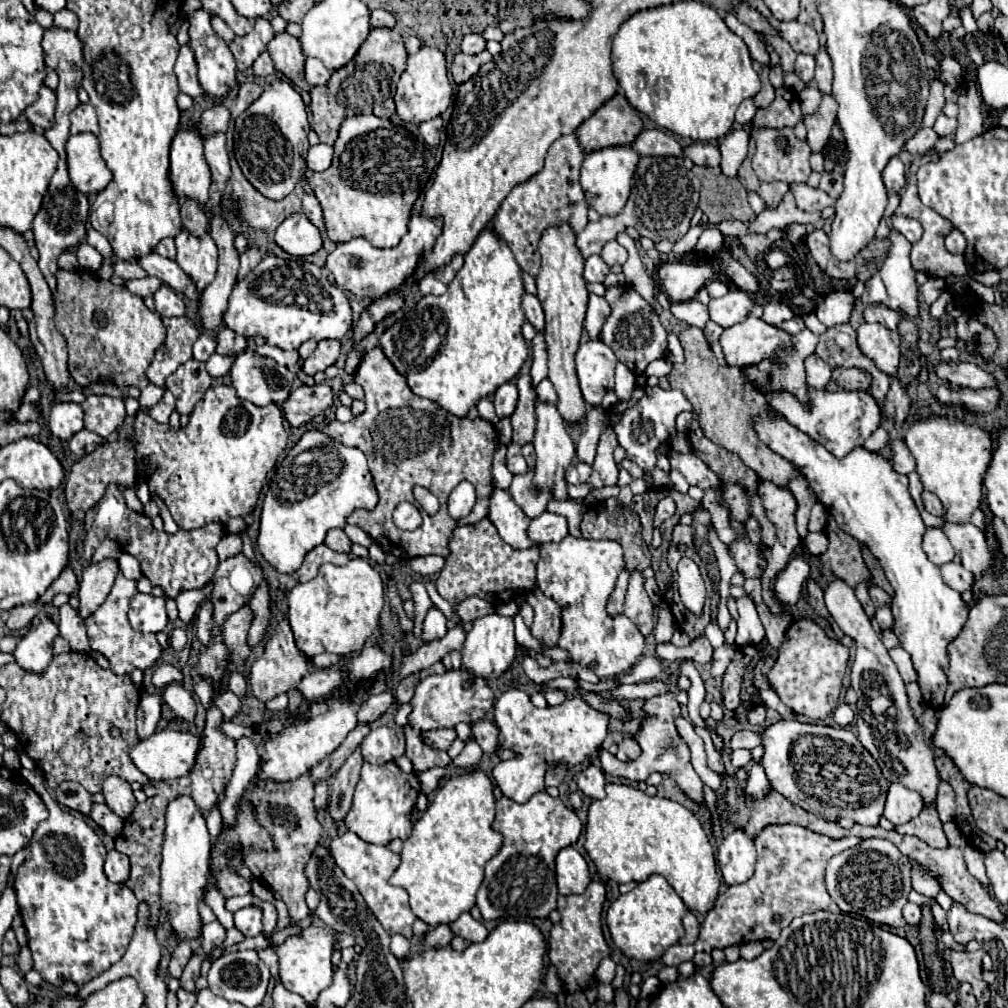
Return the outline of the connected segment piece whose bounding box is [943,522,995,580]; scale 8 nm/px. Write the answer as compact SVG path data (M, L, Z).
M945 524L943 532L955 548L955 554L961 556L963 566L973 572L975 580L985 576L989 568L995 566L993 552L989 550L985 532L973 524Z

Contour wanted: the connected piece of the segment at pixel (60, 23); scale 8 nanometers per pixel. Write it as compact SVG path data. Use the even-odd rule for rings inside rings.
M63 8L63 10L59 10L57 14L53 14L53 26L57 26L57 28L63 28L63 30L77 30L77 16L71 12L71 10L67 10L67 8Z

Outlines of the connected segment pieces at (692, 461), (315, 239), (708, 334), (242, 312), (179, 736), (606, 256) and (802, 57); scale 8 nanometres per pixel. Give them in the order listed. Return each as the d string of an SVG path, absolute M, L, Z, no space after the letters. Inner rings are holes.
M671 452L671 454L669 454L669 460L671 460L671 468L677 468L691 486L699 486L701 490L721 488L721 478L717 476L717 472L713 472L713 470L711 470L699 456L695 456L693 452L689 452L689 454Z
M293 214L283 220L275 232L275 242L291 256L309 256L323 246L319 230L305 214Z
M707 322L705 324L705 328L703 328L703 334L705 334L705 340L709 342L709 346L713 344L713 342L717 342L719 340L719 336L723 334L723 326L719 326L719 324L715 324L715 322Z
M267 256L235 284L223 322L247 338L259 334L273 346L297 350L305 340L341 340L351 328L351 306L345 292L331 284L317 264Z
M159 730L147 740L141 740L131 750L131 758L133 764L151 780L173 780L173 778L189 776L189 772L195 766L195 758L199 750L201 750L201 736L191 732L179 732L179 730Z
M611 240L611 242L607 242L607 244L603 246L603 250L601 250L599 256L601 256L603 262L609 264L609 266L613 266L613 264L625 264L625 260L627 260L627 250L625 250L617 240Z
M799 54L797 60L795 60L795 74L803 82L813 80L813 74L815 74L815 58L813 56L807 56L807 54Z

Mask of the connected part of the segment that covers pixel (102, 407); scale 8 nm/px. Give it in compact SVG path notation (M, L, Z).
M91 394L85 398L81 408L85 412L85 428L99 434L101 438L107 438L125 420L125 406L119 398Z

